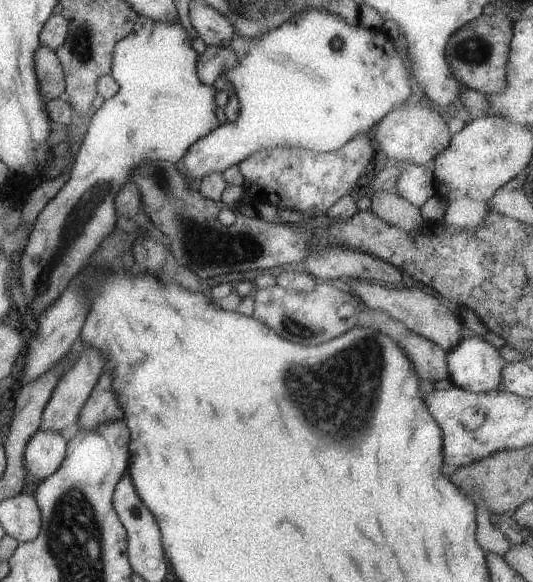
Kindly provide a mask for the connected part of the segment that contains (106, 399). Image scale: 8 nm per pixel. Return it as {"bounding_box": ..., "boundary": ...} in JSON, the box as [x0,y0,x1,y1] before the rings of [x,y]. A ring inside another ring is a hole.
{"bounding_box":[78,362,122,430],"boundary":[[[110,362],[103,364],[103,371],[92,387],[88,398],[79,410],[78,424],[80,429],[90,430],[102,423],[109,423],[122,418],[122,410],[116,404],[110,384]]]}

